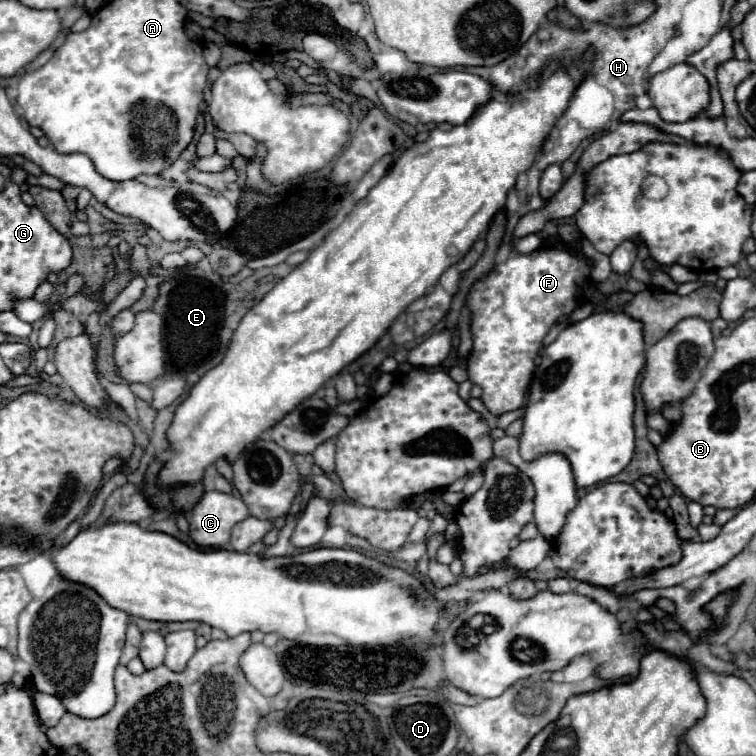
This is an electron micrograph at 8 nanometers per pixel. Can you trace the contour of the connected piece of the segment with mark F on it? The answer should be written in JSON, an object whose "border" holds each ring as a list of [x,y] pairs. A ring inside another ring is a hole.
{"border":[[[537,249],[529,255],[513,251],[509,259],[477,281],[469,293],[473,351],[469,355],[469,379],[483,389],[483,403],[493,415],[503,415],[525,403],[535,369],[535,357],[543,337],[561,315],[577,307],[575,291],[589,279],[589,265],[563,249]]]}

